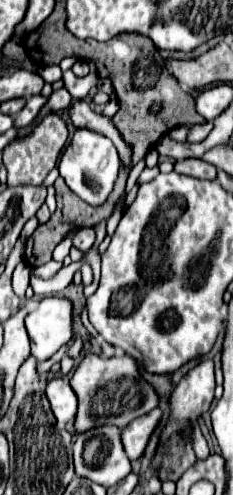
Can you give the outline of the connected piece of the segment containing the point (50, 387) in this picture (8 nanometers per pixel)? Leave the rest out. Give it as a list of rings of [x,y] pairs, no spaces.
[[[53,378],[47,384],[45,394],[51,402],[51,410],[53,410],[57,420],[57,424],[55,424],[57,430],[64,427],[71,420],[75,420],[75,416],[77,416],[77,394],[73,392],[73,388],[67,380]]]

